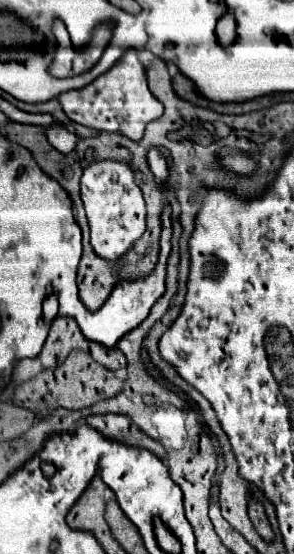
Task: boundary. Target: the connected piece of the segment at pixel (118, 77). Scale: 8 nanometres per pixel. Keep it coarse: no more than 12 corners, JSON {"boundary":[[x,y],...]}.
{"boundary":[[137,49],[91,85],[65,91],[65,115],[141,139],[161,113]]}

